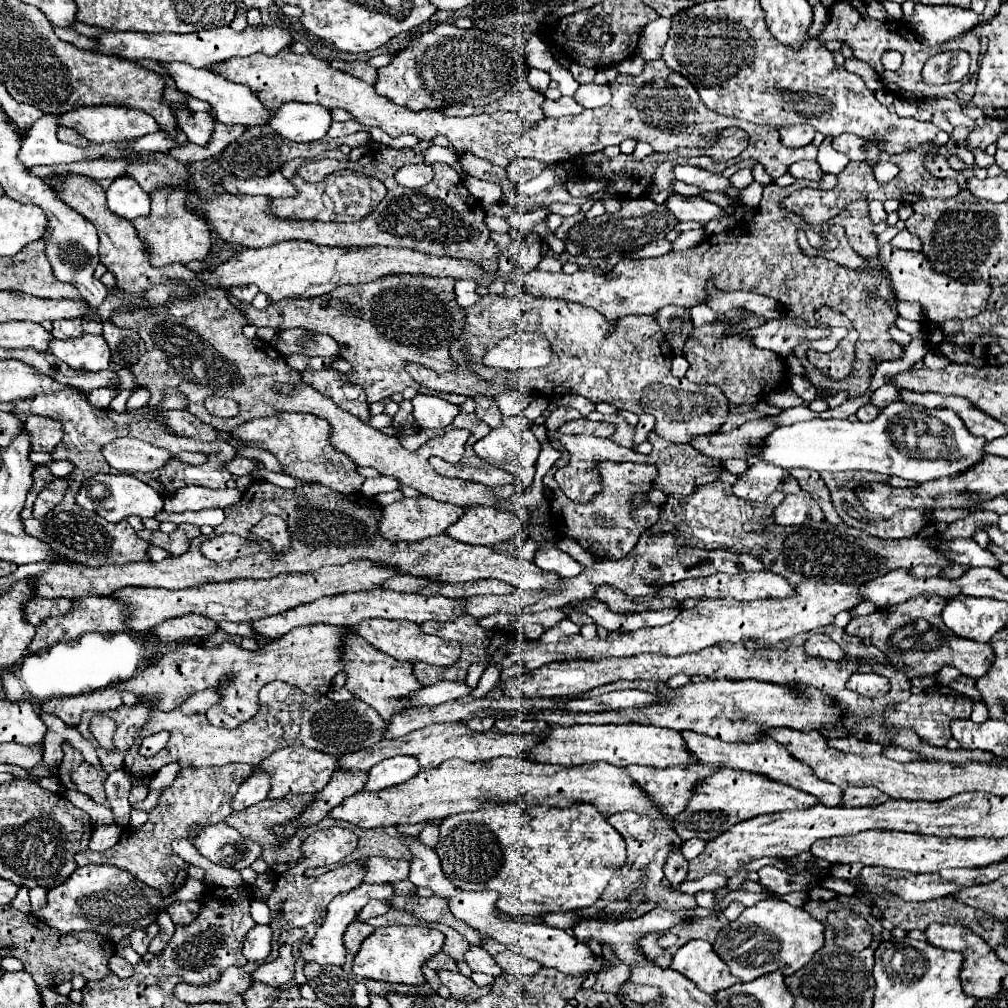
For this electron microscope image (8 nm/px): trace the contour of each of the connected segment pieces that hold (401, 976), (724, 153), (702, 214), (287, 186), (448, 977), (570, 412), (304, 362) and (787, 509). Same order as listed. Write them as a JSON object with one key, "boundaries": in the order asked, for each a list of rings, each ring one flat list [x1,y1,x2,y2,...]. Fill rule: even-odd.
{"boundaries":[[[383,927,375,929,373,935,369,935,359,953,353,959,353,975,357,979,375,979,375,981,387,981,387,983,407,983,407,985,423,985,425,977,421,973,421,967,431,959,431,955,437,955,443,947,445,935,435,929,425,927]],[[731,127,731,129,723,131,719,143,715,143,715,147,705,153,713,155,713,161,721,163,721,161,729,161,731,157,739,157,745,147,747,147,747,133]],[[673,193,665,205,669,207,669,211,679,219,679,221,699,221,699,223,709,223,711,219,723,217,727,215,725,209,721,209,719,205,701,199,701,197,683,197]],[[277,171,269,179,235,179,225,177,223,187,231,195,265,195,265,197,295,197,297,189]],[[439,971,439,979,447,985,447,989,451,991,451,995,455,999,473,1001,473,999,479,999,489,993,489,987,477,987,473,983,473,979,465,977,461,973,455,973,455,971]],[[557,407,555,411,551,411,551,415,547,417,545,421,545,427,547,431,557,431,563,423,567,421,573,421,573,419,579,419,579,413,571,407]],[[287,355,287,365,295,371,307,371,307,369,323,369,331,367,333,357,307,357,307,355]],[[799,491,797,495,787,495,781,505,773,511,773,523,775,525,801,525,805,521,823,521,823,511,819,503,807,491]]]}

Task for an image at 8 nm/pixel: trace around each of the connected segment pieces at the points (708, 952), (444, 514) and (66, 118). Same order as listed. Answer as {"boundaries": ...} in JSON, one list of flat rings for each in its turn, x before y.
{"boundaries":[[[691,941,683,945,675,953,671,969,691,979,707,995,715,995,717,991,739,983,739,979,731,975,729,967,717,957,713,945,707,941]],[[425,495,409,499,405,497,403,501,391,503,383,509,383,517,377,523,377,533,391,541,391,543,399,543,399,541,421,541,425,537,433,537,439,533,445,533,445,529,449,525,453,525,459,517,463,515,463,509,457,505,449,505,449,503,439,503,435,499,427,499]],[[83,107,83,111,71,111,59,117,59,125,77,131,87,141,95,143,129,143,143,135,159,131,157,121,143,111,127,111,127,107]]]}

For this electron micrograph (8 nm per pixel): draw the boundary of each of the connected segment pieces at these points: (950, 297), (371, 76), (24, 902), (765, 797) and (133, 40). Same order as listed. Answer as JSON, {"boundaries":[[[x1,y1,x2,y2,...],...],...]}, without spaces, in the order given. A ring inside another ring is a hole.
{"boundaries":[[[841,229,841,235,837,235,839,239,839,247,833,249,833,251,823,251,823,249,813,249,805,237,805,233,799,233,799,239,797,239,797,245,799,249,803,251,803,255,811,255,811,257,825,257,825,259,831,259,847,269,873,269,877,265,881,265,885,271,889,271,889,277,891,277,891,283,895,287,895,293,901,301,911,301,911,303,923,303,925,311,927,311,927,317,935,323,945,323,949,319,969,319,973,315,979,315,981,311,987,309,987,299,991,295,991,287,985,283,985,281,971,281,971,283,959,283,957,279,945,275,945,273,939,273,935,271,929,263,927,263,927,257,923,253,917,253,917,251,903,251,903,249,895,249,891,247,889,243,887,245,879,245,879,257,875,259,861,259,849,245,843,229]],[[333,61,331,65,333,65,335,69,341,69,341,71,345,71,345,73,351,73,351,75,355,75,357,79,363,79,363,81,367,81,367,83,371,83,371,85,377,83,377,69,371,67,371,65,365,63,365,61,355,61,355,63,349,63,349,61]],[[21,887,17,897,11,901,11,905,23,913,29,913,31,911,31,903,29,903,29,889,27,887]],[[719,769,695,785,693,797,689,799,689,803,685,807,685,811,689,811,691,815,699,815,699,817,683,817,683,813,681,813,673,821,677,825,683,825,683,827,675,827,677,835,683,841,693,839,693,837,709,841,709,839,715,839,717,835,725,833,735,823,741,823,745,819,753,819,757,815,779,813,785,809,807,809,813,805,817,805,817,799,799,789,787,787,783,783,775,783,775,781,755,775,755,773]],[[215,27,211,31,197,31,189,35,177,35,177,33,119,33,119,31,105,31,97,35,97,53,103,55,115,55,129,61,141,61,141,59,155,59,161,63,171,61,183,61,191,67,209,67,211,63,221,63,233,57,249,57,253,53,265,53,265,55,277,55,279,51,287,49,293,41,291,33,281,27,247,27,243,33,233,31,231,27]]]}

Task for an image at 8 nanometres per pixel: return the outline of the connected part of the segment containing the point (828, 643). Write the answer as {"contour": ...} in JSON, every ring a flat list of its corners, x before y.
{"contour":[[811,635,805,641,807,655,815,655,819,659,831,659,831,661,847,661,847,653,827,635]]}

